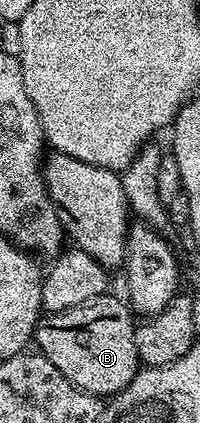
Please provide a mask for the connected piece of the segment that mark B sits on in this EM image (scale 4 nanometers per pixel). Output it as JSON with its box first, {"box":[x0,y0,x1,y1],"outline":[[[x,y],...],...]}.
{"box":[34,292,142,400],"outline":[[[105,292],[78,308],[41,317],[36,324],[34,346],[46,360],[50,360],[50,364],[54,364],[54,368],[58,368],[58,372],[62,372],[62,376],[66,376],[66,380],[70,380],[70,384],[95,398],[108,400],[122,393],[126,384],[134,380],[136,371],[141,369],[142,363],[134,348],[135,331],[134,315],[127,301],[123,297],[115,298],[112,292]]]}

